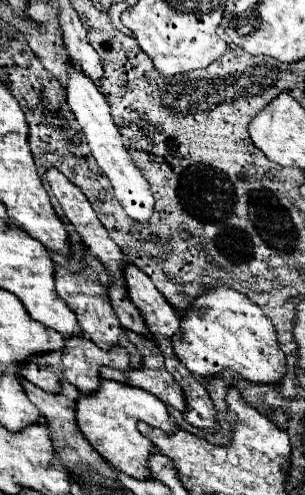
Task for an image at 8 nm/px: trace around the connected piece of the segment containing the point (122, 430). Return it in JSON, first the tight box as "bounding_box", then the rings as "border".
{"bounding_box":[74,378,174,478],"border":[[[100,378],[98,390],[90,394],[80,392],[74,412],[76,412],[76,424],[80,432],[100,452],[100,456],[112,466],[116,466],[118,470],[124,470],[126,474],[132,474],[136,478],[144,478],[144,474],[148,472],[144,462],[148,460],[148,454],[152,454],[154,450],[152,442],[148,442],[148,438],[144,438],[136,428],[136,422],[144,420],[150,426],[156,426],[164,432],[174,430],[174,422],[164,402],[160,402],[156,396],[152,396],[142,388],[128,386],[116,380],[106,380],[106,378]]]}

